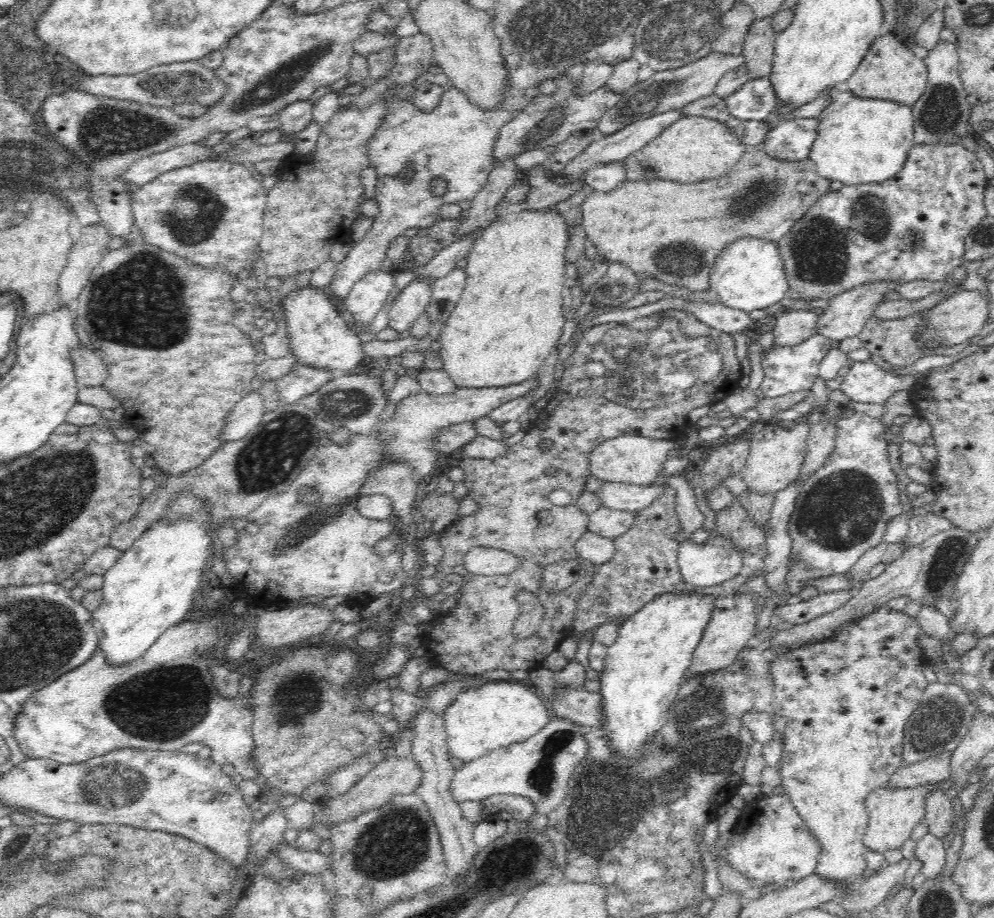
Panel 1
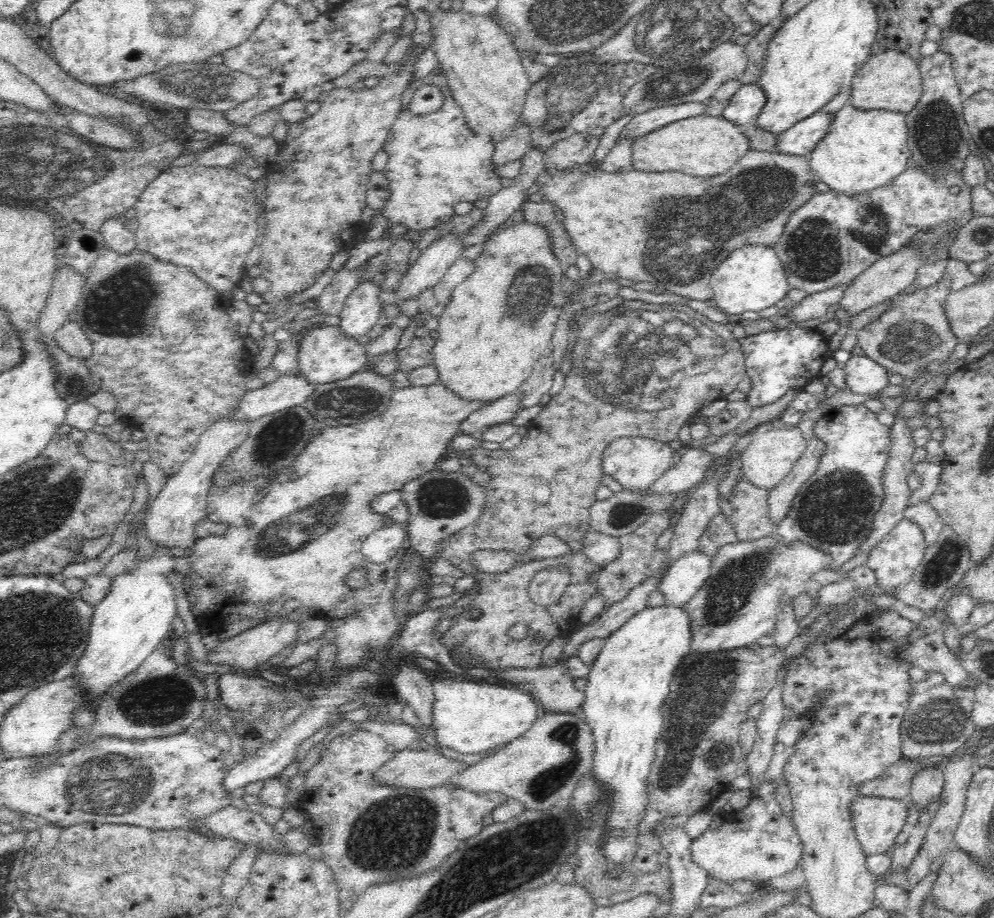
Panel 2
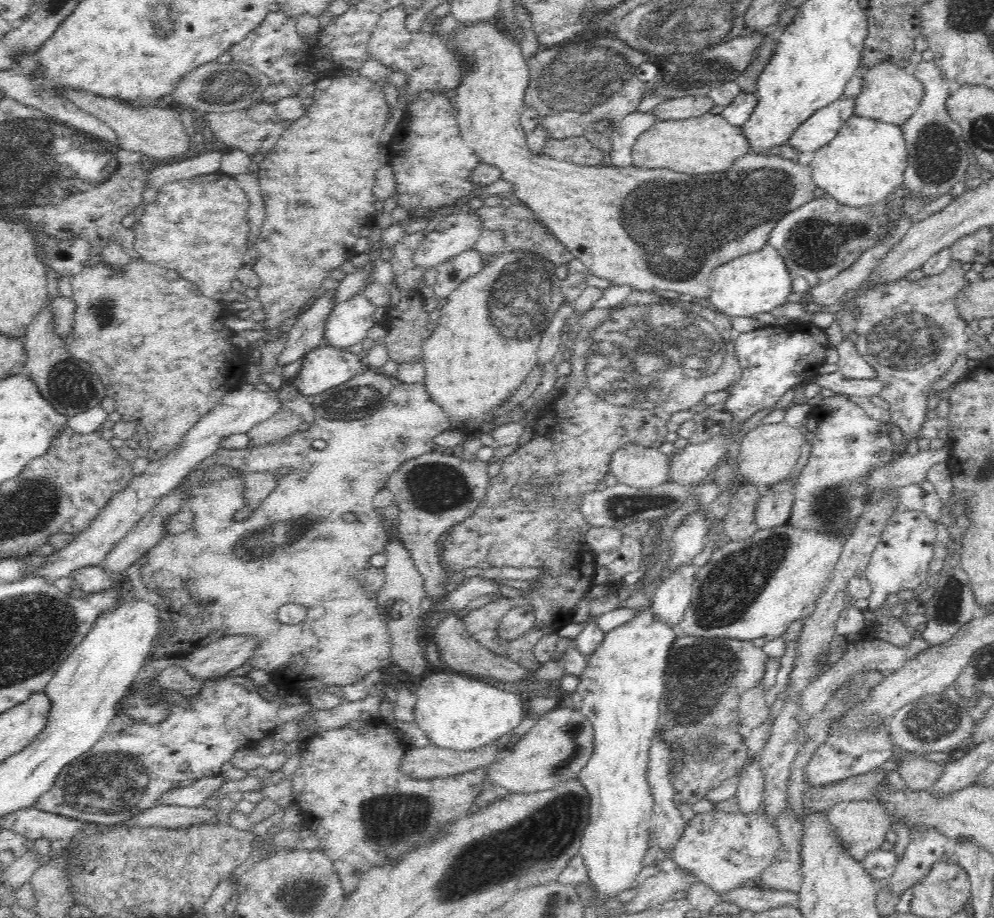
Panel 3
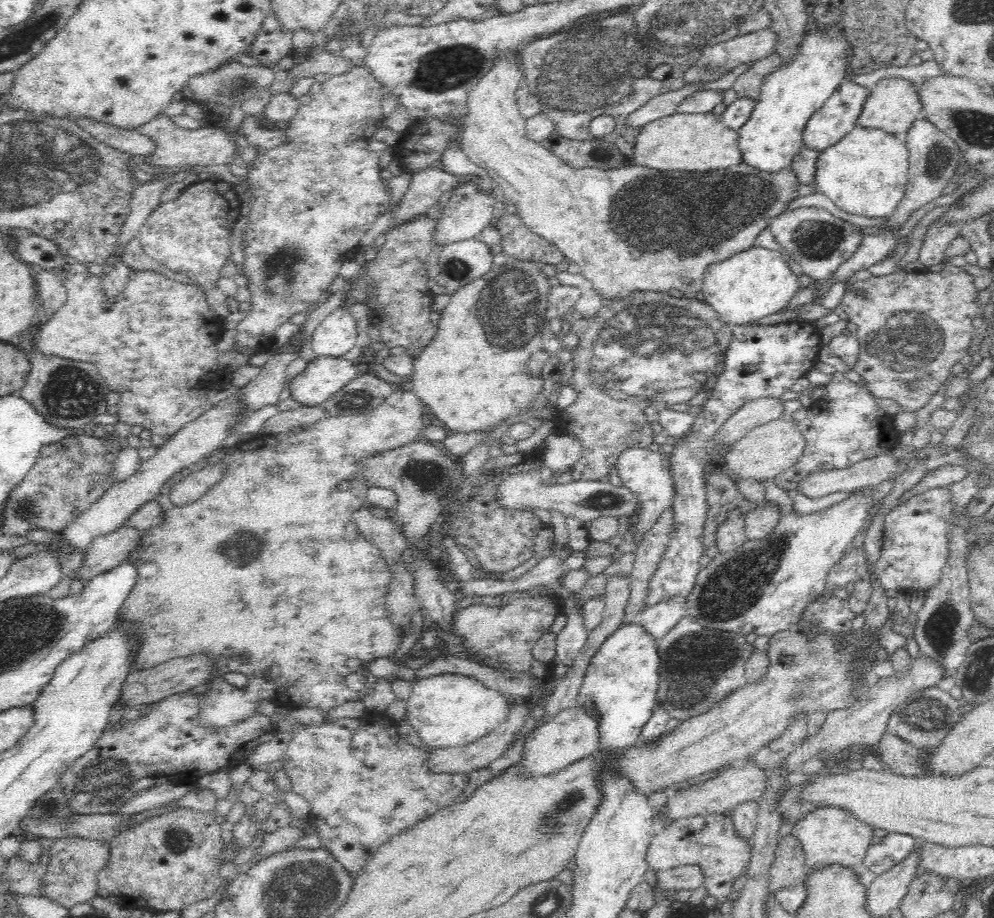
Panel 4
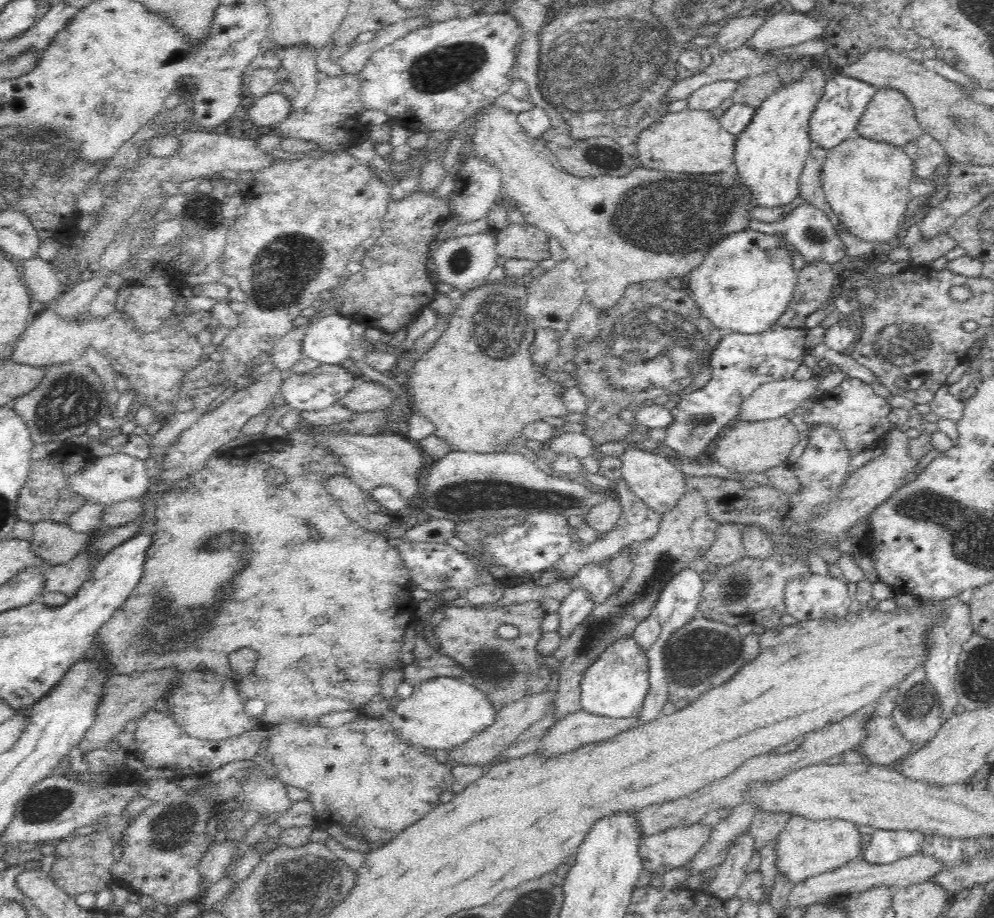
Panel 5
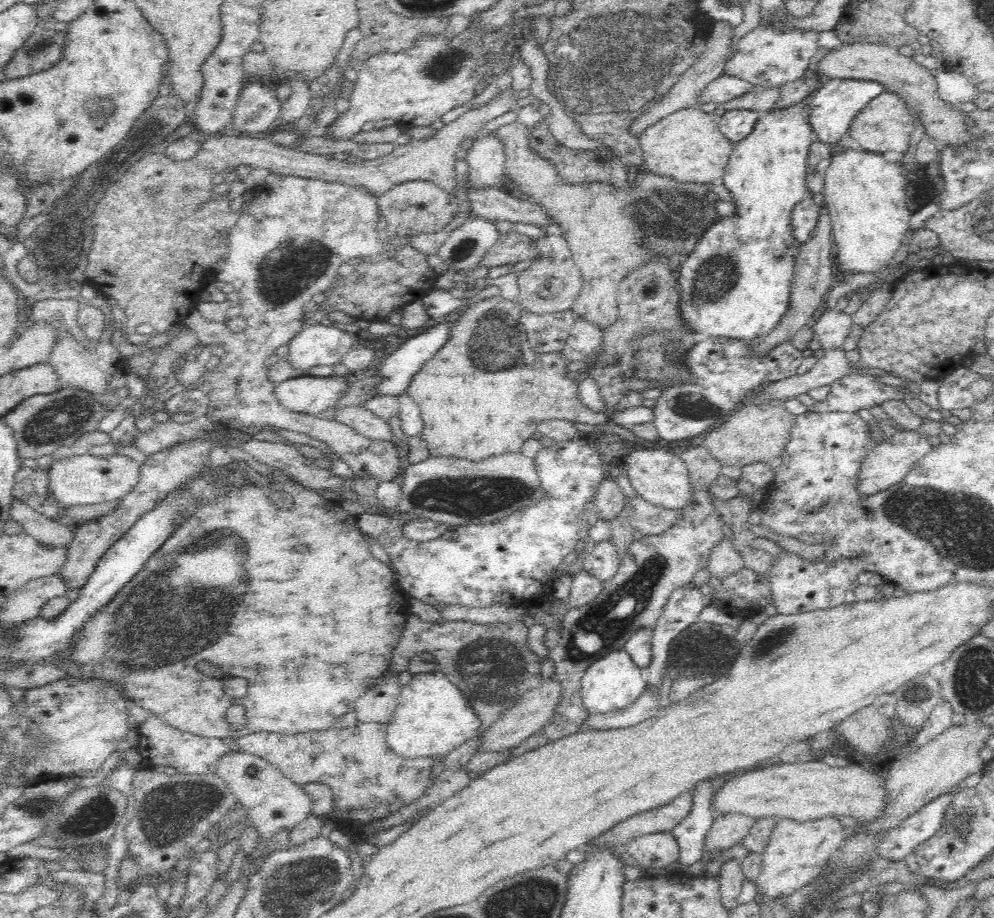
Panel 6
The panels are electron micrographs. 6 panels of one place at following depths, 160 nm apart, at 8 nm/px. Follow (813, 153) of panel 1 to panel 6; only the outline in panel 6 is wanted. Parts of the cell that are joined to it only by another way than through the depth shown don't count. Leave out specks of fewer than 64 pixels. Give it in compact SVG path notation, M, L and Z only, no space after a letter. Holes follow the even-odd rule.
M837 145L836 156L833 156L830 166L828 166L826 170L823 196L828 208L830 220L832 221L831 235L834 236L836 248L838 248L838 254L836 254L836 258L838 258L837 275L840 275L843 272L849 272L849 274L858 274L858 272L864 272L864 274L876 274L876 272L880 272L880 270L894 258L894 254L898 252L898 249L902 246L903 240L906 238L906 233L910 230L910 216L912 216L913 212L908 208L906 202L905 170L902 167L902 163L886 161L882 155L883 154L880 154L879 152L866 152L865 150L856 151L851 148L840 148Z

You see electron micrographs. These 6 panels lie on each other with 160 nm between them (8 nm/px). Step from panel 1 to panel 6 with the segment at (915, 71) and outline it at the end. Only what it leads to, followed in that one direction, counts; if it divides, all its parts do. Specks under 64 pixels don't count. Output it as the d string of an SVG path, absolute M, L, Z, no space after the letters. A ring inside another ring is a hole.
M884 91L880 96L876 96L862 109L850 124L849 135L858 140L862 150L866 152L879 152L883 154L890 150L905 153L908 150L910 135L914 131L914 119L912 111L906 101L896 93Z

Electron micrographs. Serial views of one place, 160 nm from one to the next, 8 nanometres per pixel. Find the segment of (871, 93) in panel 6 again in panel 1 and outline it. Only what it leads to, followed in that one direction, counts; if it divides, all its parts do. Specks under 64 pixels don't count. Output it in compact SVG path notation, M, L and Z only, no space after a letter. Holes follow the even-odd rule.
M817 118L783 120L766 134L763 142L768 156L785 161L809 158L819 128Z

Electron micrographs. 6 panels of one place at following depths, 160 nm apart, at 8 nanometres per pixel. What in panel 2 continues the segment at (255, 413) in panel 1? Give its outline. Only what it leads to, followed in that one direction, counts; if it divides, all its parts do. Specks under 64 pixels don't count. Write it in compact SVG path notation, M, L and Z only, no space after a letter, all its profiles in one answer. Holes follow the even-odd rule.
M226 416L214 422L200 435L194 454L182 464L178 474L168 477L166 484L149 506L149 511L138 518L144 523L144 534L148 540L162 546L191 548L198 538L194 525L207 516L207 494L213 485L213 478L228 456L247 439L251 422L252 420L238 420Z

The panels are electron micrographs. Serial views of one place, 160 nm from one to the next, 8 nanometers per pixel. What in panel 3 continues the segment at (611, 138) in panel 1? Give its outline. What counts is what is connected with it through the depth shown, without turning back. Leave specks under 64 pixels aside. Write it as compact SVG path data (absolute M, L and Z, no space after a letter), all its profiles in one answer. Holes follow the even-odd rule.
M706 94L673 98L660 103L652 110L658 122L688 120L712 110L714 101Z

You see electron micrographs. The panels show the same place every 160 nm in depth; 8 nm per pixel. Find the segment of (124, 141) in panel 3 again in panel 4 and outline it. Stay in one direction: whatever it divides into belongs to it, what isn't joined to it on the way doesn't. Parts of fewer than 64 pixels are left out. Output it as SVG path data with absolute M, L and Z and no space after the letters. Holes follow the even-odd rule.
M162 112L162 114L156 116L152 121L142 124L138 128L128 128L152 137L152 140L156 141L156 150L151 154L150 164L159 168L162 172L172 168L184 170L192 166L210 166L210 164L228 165L239 155L236 142L229 137L229 134L219 124L190 130L178 127L170 120L171 118Z

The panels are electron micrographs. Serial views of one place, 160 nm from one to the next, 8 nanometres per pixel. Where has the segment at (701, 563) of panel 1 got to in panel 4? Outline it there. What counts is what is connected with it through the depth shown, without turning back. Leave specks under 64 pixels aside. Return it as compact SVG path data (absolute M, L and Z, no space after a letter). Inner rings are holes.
M670 596L662 603L650 606L638 616L637 622L643 626L656 640L666 636L678 621L682 619L687 606L686 596Z

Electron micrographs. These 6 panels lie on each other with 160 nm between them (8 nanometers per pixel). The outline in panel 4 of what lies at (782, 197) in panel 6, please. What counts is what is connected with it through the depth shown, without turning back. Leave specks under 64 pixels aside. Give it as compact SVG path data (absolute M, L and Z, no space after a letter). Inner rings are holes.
M833 26L816 27L805 33L798 54L766 76L760 98L751 118L740 128L738 148L743 162L764 172L780 172L791 168L794 156L804 148L803 134L811 116L833 95L847 77L846 37ZM754 245L726 260L709 264L703 274L701 294L718 317L732 326L760 323L764 316L782 311L799 288L798 277L780 251Z

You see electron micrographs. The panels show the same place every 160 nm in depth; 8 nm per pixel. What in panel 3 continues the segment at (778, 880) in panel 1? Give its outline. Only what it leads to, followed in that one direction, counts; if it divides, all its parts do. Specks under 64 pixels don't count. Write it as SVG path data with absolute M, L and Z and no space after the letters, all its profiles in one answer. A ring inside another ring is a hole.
M764 806L752 815L729 813L714 809L696 814L684 828L676 846L665 852L666 859L674 861L702 882L726 894L748 881L758 881L762 872L776 862L776 853L782 848L778 835L777 820L766 815Z

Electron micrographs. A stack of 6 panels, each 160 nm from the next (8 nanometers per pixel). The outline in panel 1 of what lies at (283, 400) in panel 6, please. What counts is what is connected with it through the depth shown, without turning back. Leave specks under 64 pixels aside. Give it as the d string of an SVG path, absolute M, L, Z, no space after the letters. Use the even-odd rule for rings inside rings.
M308 285L297 291L292 290L281 303L290 334L292 355L300 365L324 371L348 373L360 370L365 353L360 338L340 316L342 305L334 300L326 287L313 289Z

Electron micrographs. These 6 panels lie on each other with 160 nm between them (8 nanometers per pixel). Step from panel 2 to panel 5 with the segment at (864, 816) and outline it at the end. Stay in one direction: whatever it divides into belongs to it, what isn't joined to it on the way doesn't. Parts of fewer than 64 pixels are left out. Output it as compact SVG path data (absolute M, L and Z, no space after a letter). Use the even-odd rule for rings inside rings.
M792 815L786 827L780 832L776 852L776 872L796 884L824 874L862 858L864 845L861 833L854 823L841 819L810 820Z

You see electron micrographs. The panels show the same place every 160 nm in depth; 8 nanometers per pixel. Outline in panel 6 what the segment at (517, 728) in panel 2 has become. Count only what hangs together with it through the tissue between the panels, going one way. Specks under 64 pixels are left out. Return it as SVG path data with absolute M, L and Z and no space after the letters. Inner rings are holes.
M440 671L423 672L414 675L408 685L403 686L398 704L392 718L387 723L386 742L398 756L404 758L420 758L420 756L436 757L445 756L456 750L462 743L476 739L480 733L481 720L476 716L475 710L464 698L462 691L448 680L448 677Z

